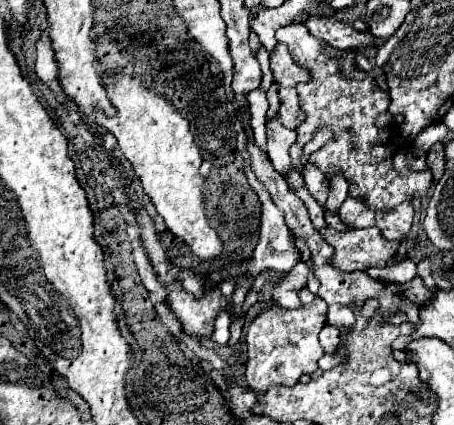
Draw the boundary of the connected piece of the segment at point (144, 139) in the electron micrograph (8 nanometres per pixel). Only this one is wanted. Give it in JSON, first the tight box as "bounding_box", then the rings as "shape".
{"bounding_box":[96,76,224,260],"shape":[[[106,76],[104,86],[118,116],[108,118],[104,112],[96,112],[96,124],[116,136],[124,158],[132,164],[144,192],[150,196],[156,212],[164,218],[166,228],[190,248],[192,256],[204,260],[222,258],[224,244],[206,216],[206,178],[200,174],[202,156],[188,120],[182,118],[170,102],[148,90],[134,76]]]}

